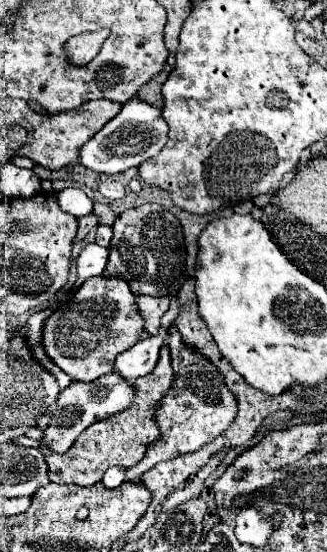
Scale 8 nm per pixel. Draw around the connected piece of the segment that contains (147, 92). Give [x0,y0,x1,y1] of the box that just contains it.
[138,63,172,109]

